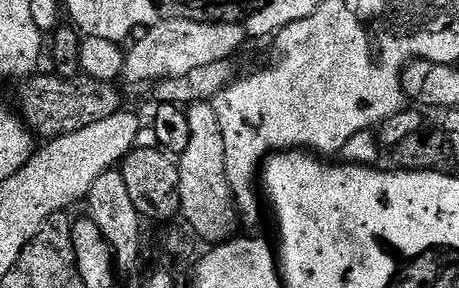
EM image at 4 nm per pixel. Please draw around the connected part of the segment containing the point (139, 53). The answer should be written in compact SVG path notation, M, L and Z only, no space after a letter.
M161 18L153 22L152 26L131 44L132 48L127 48L123 82L155 85L161 79L186 77L186 73L191 73L202 65L214 65L214 61L223 59L231 60L232 54L243 45L244 39L246 40L246 31L239 23L199 23Z

